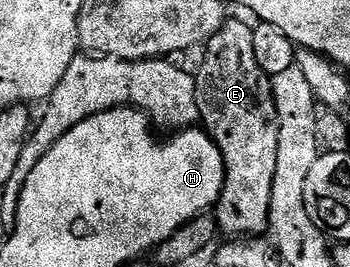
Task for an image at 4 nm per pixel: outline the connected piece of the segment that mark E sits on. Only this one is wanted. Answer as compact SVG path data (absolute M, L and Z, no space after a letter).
M228 19L224 21L223 26L217 31L217 35L213 35L211 40L207 42L205 46L205 52L207 54L203 57L203 66L197 69L195 73L195 86L197 87L197 111L199 112L199 120L201 122L202 128L208 133L213 139L213 143L217 143L217 147L221 151L221 159L225 163L225 183L223 184L223 190L219 196L219 201L215 205L213 210L213 216L217 224L219 224L219 233L225 235L228 233L228 238L231 239L254 239L267 232L267 220L271 214L271 200L273 199L273 179L277 175L277 143L279 142L279 116L277 115L277 107L275 106L275 100L273 99L273 91L271 90L271 78L267 76L266 73L261 71L261 67L257 67L257 55L253 55L253 28L250 24L246 25L243 21L234 21L234 19Z

